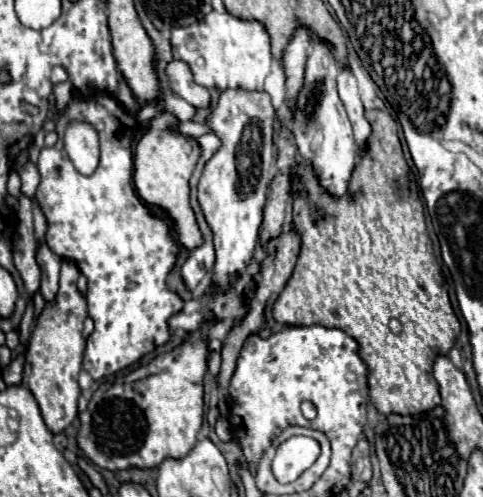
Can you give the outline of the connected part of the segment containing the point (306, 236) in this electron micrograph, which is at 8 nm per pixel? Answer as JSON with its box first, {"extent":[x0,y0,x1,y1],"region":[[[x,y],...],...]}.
{"extent":[273,109,459,415],"region":[[[369,109],[365,115],[371,115],[373,131],[343,197],[327,193],[311,167],[299,169],[301,181],[297,187],[301,191],[293,197],[293,229],[301,237],[301,251],[291,279],[273,305],[273,319],[283,327],[323,325],[345,331],[359,343],[359,357],[369,367],[369,397],[377,411],[383,415],[417,415],[441,403],[439,385],[433,377],[433,361],[453,347],[459,335],[459,319],[451,307],[441,267],[433,255],[423,203],[417,183],[409,177],[397,125],[389,113],[379,109]]]}

